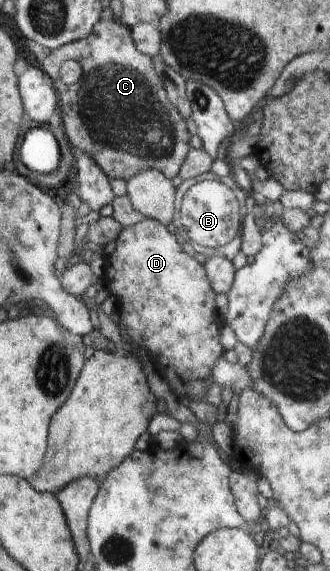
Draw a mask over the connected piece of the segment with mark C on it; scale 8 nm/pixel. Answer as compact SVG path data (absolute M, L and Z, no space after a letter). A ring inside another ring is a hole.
M100 20L94 27L94 33L86 40L71 42L52 50L41 64L52 81L56 81L68 141L84 156L91 157L109 179L134 180L144 170L160 170L165 176L178 175L178 169L190 151L186 123L176 106L168 101L164 85L154 73L154 61L149 55L138 53L128 28L118 20ZM67 59L76 60L82 67L82 79L71 85L61 82L59 76L60 66Z

